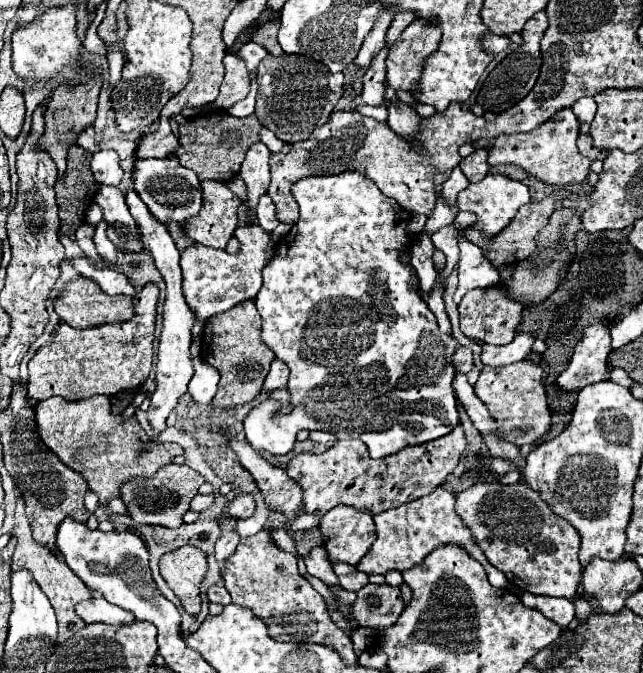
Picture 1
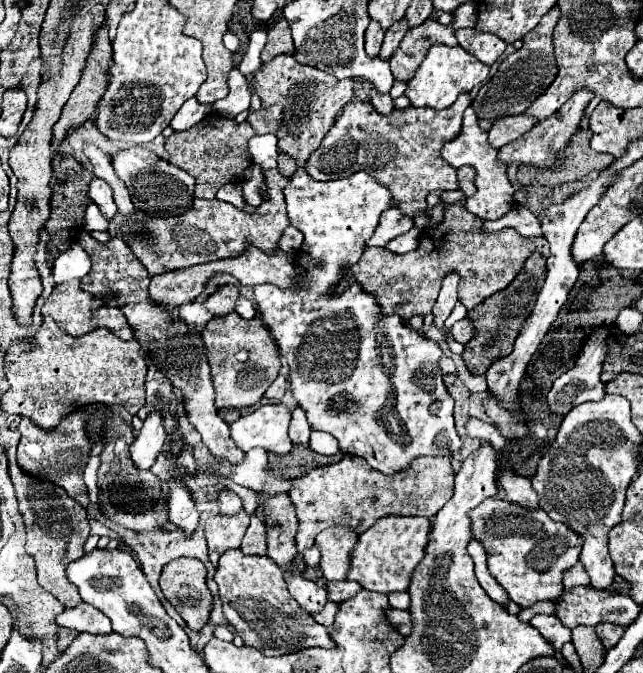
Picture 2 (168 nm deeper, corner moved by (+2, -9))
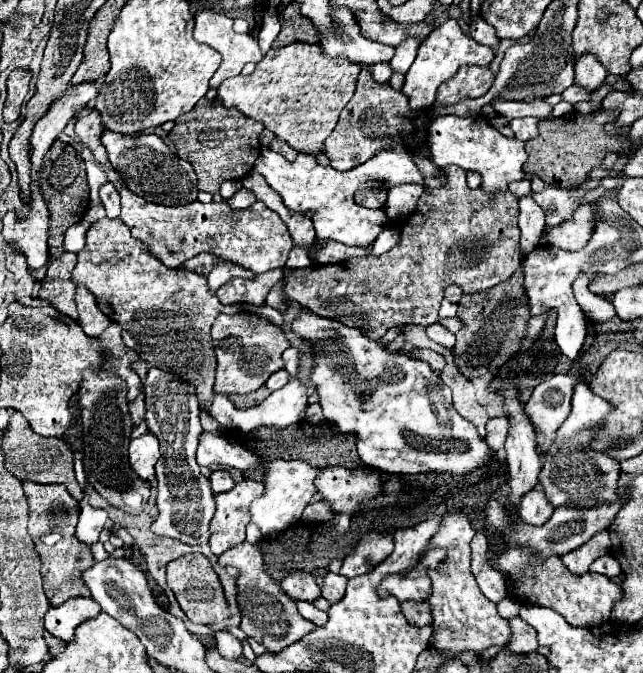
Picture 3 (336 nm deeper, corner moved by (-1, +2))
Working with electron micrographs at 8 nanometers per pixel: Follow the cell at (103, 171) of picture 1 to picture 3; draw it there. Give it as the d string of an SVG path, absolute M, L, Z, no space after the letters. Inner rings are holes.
M106 182L104 186L100 186L100 200L106 208L108 218L118 218L120 216L120 196L118 196L118 190L114 188L112 182Z

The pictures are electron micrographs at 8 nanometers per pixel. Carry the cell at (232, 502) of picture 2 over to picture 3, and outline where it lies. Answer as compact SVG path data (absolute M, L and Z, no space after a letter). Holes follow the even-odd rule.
M218 470L218 472L212 472L210 476L210 484L212 484L212 492L214 494L220 494L220 492L228 492L230 488L234 488L234 480L228 472L224 470Z

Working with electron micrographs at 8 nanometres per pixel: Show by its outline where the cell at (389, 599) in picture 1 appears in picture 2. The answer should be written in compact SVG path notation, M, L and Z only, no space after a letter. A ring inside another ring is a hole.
M389 609L387 611L387 619L391 619L391 625L403 635L407 637L411 633L411 613L409 611L399 611L399 609Z

